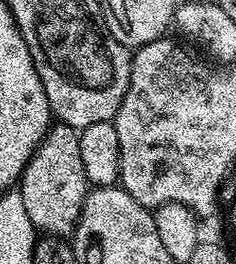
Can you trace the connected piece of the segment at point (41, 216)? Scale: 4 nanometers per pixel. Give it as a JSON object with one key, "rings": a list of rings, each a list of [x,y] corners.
{"rings":[[[53,125],[44,135],[40,147],[32,154],[18,183],[27,215],[37,231],[44,236],[71,235],[84,210],[89,189],[90,183],[82,168],[79,133],[71,126]]]}

